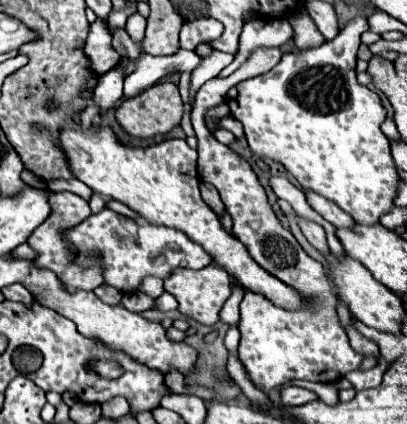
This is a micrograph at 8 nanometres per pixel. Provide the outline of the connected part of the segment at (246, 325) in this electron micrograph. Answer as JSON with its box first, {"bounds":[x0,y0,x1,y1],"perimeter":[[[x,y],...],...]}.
{"bounds":[190,48,362,392],"perimeter":[[[258,48],[234,74],[226,78],[216,76],[208,80],[196,92],[192,114],[190,114],[194,132],[198,138],[200,180],[212,184],[218,190],[226,206],[226,212],[230,212],[232,216],[234,236],[246,246],[246,250],[254,256],[254,260],[262,268],[266,268],[268,272],[274,272],[274,276],[278,276],[286,284],[292,284],[300,294],[308,298],[308,306],[298,312],[280,310],[264,296],[258,296],[252,292],[246,292],[244,300],[240,302],[238,330],[242,334],[242,340],[240,340],[238,356],[246,366],[254,386],[258,386],[264,392],[270,392],[272,388],[294,378],[312,380],[312,382],[334,382],[344,374],[356,370],[362,362],[362,356],[354,352],[346,332],[338,322],[336,296],[332,294],[326,268],[314,258],[310,258],[304,252],[304,248],[298,244],[298,240],[292,236],[292,232],[282,226],[274,208],[270,206],[266,190],[262,188],[248,160],[236,154],[234,150],[230,150],[228,146],[220,144],[212,136],[212,132],[208,132],[208,126],[204,120],[208,108],[214,108],[216,104],[224,102],[228,88],[236,86],[238,80],[248,80],[272,70],[280,62],[280,58],[282,58],[282,52],[278,48]]]}

